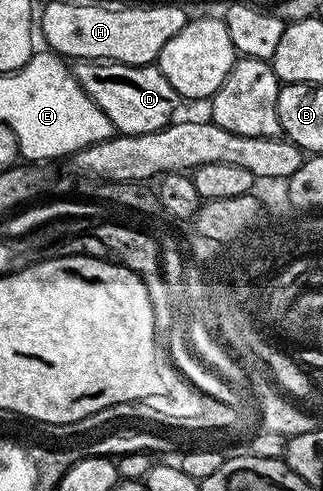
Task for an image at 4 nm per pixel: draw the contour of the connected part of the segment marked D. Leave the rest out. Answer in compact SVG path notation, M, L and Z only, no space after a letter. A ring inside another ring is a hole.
M78 61L73 69L84 92L107 114L108 120L120 135L145 135L163 129L170 123L172 112L181 100L160 68L153 64Z

